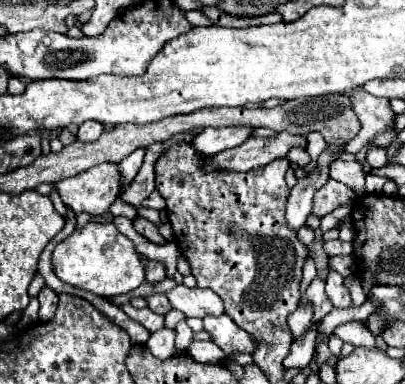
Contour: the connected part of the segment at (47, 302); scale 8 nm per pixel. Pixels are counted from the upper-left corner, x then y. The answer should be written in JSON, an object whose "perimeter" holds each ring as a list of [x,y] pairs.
{"perimeter":[[[43,286],[37,298],[39,298],[39,302],[41,302],[39,320],[41,320],[41,322],[51,320],[53,314],[55,314],[55,310],[57,310],[57,300],[59,300],[59,296],[57,296],[49,286]]]}

